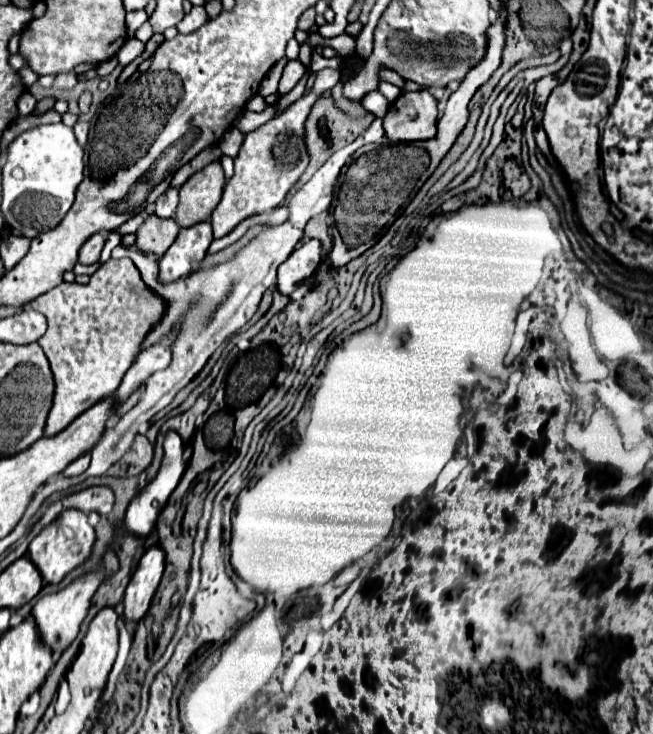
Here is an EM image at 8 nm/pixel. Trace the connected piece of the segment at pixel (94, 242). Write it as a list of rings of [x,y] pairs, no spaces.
[[[94,233],[82,247],[78,253],[78,263],[82,265],[92,265],[100,259],[100,251],[104,247],[104,237],[100,233]]]

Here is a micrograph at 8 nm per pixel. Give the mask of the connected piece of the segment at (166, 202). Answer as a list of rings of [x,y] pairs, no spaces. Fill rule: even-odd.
[[[168,187],[168,191],[164,191],[164,195],[160,195],[160,199],[156,201],[156,215],[158,217],[172,217],[178,205],[178,187]]]

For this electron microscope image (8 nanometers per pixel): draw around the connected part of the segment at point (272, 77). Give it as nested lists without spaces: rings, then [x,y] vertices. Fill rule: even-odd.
[[[286,57],[280,59],[280,61],[268,71],[268,75],[264,77],[264,81],[262,81],[262,85],[260,85],[260,91],[258,91],[262,97],[276,93],[276,89],[278,89],[278,81],[280,81],[280,75],[282,75],[282,69],[284,69],[286,61],[288,61]]]

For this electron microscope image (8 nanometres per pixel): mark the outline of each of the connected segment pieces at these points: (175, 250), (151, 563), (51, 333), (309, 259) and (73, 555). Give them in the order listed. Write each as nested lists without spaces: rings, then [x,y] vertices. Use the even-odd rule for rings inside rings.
[[[200,221],[192,227],[182,227],[176,241],[160,257],[160,279],[168,283],[198,269],[210,243],[212,243],[210,221]]]
[[[152,545],[144,551],[136,571],[124,593],[124,617],[126,621],[138,621],[150,607],[152,595],[160,583],[164,571],[164,551]]]
[[[108,259],[90,277],[90,283],[80,285],[80,283],[62,281],[52,291],[36,297],[30,305],[48,319],[48,331],[44,333],[44,337],[38,339],[38,345],[44,349],[50,361],[50,369],[56,381],[54,405],[50,409],[44,435],[60,433],[78,415],[82,415],[86,409],[100,403],[102,399],[110,397],[118,389],[120,379],[124,377],[124,373],[130,369],[136,355],[140,353],[142,341],[154,329],[154,325],[164,317],[168,309],[166,301],[142,281],[140,271],[130,259]]]
[[[310,239],[292,251],[288,261],[278,267],[278,293],[292,295],[320,265],[322,245],[318,239]]]
[[[66,509],[54,519],[50,525],[46,525],[32,541],[28,547],[28,557],[30,561],[38,567],[42,579],[46,583],[60,583],[66,573],[70,573],[74,567],[84,563],[92,551],[96,533],[94,527],[88,523],[88,515],[80,509]]]

